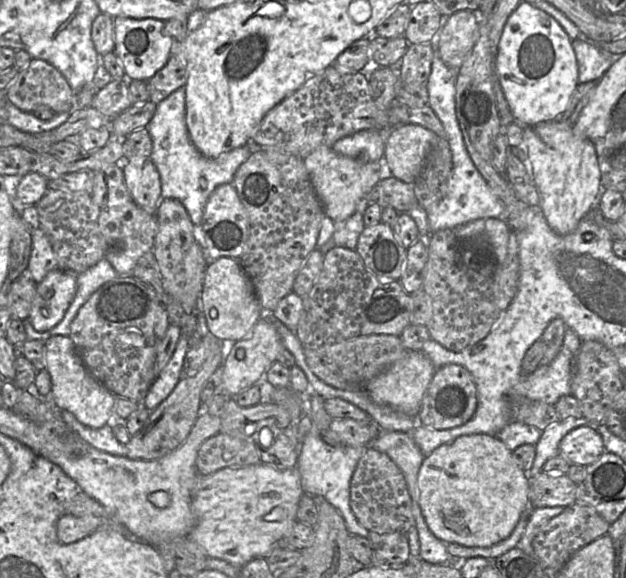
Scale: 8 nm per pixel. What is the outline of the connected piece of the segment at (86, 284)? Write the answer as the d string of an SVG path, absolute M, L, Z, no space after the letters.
M105 258L101 259L86 271L77 274L77 290L75 297L63 319L56 326L45 332L38 332L33 328L29 317L22 320L28 339L46 342L50 337L55 335L69 336L71 322L82 305L98 288L117 276L119 276L118 273Z

